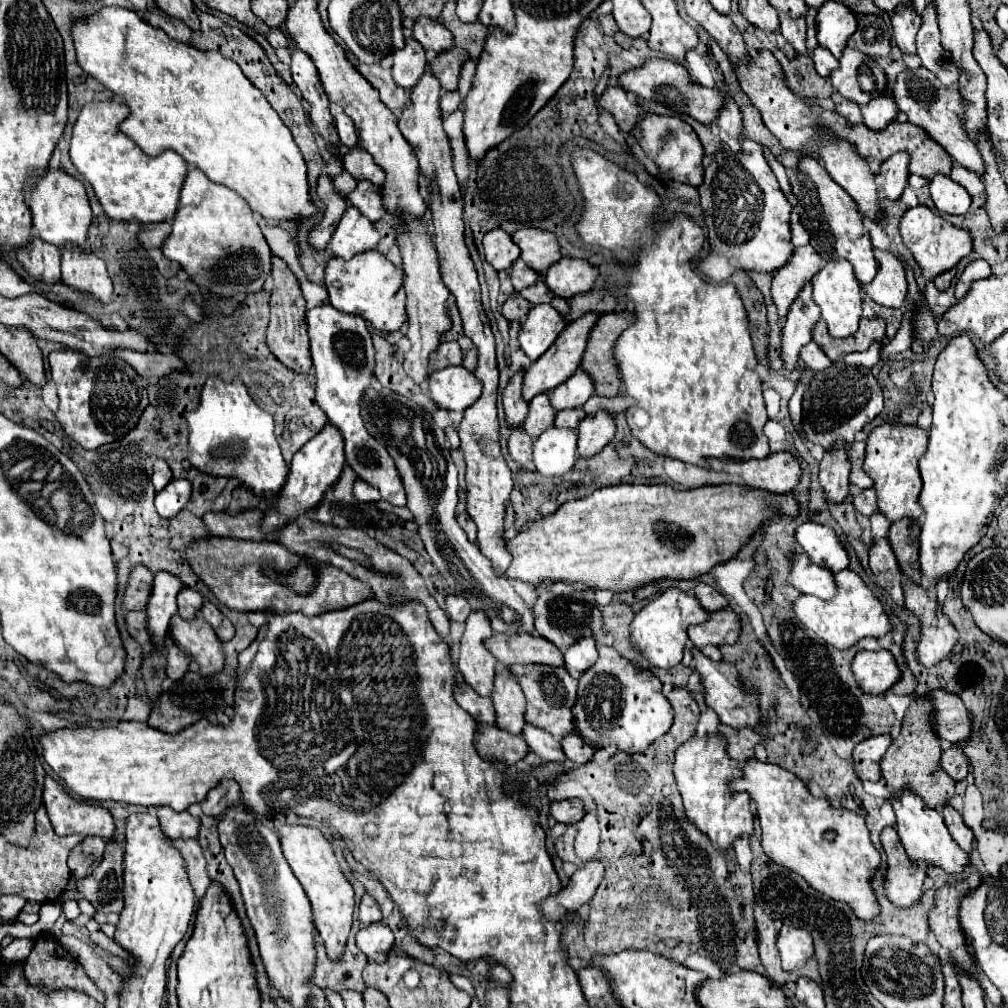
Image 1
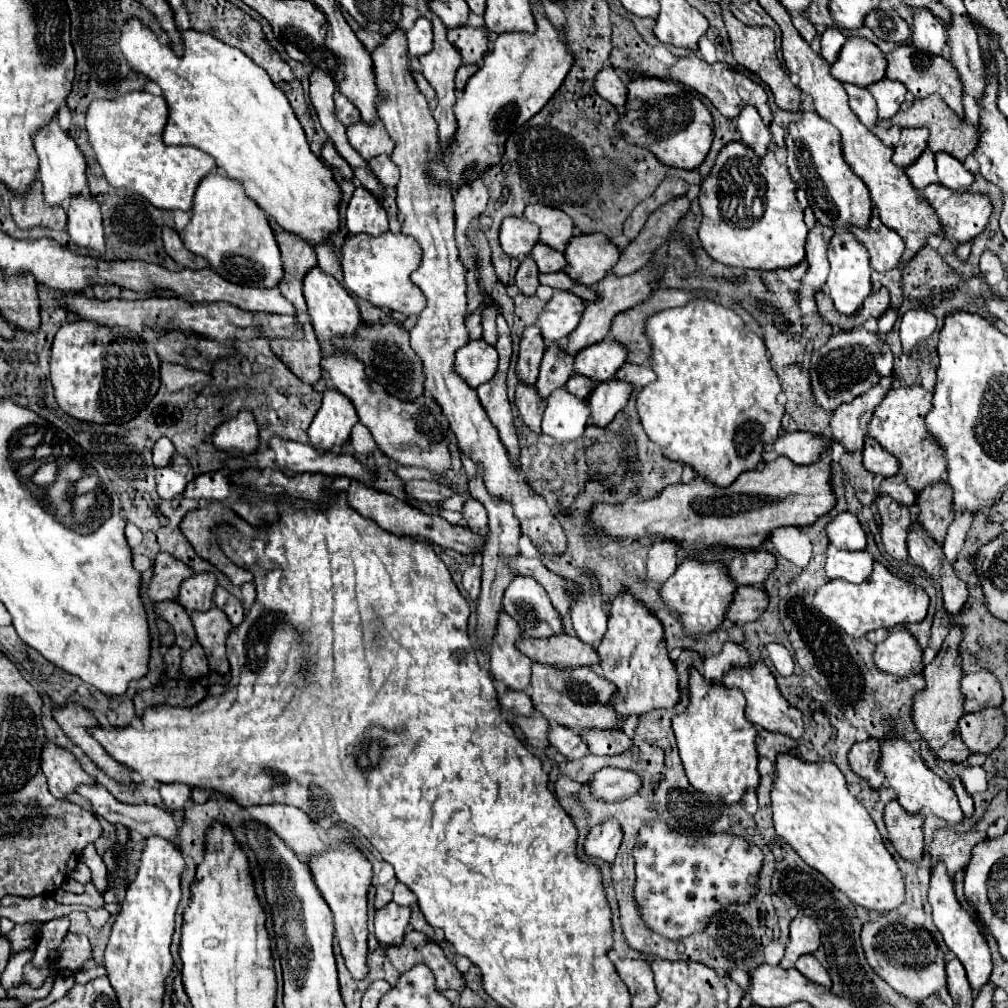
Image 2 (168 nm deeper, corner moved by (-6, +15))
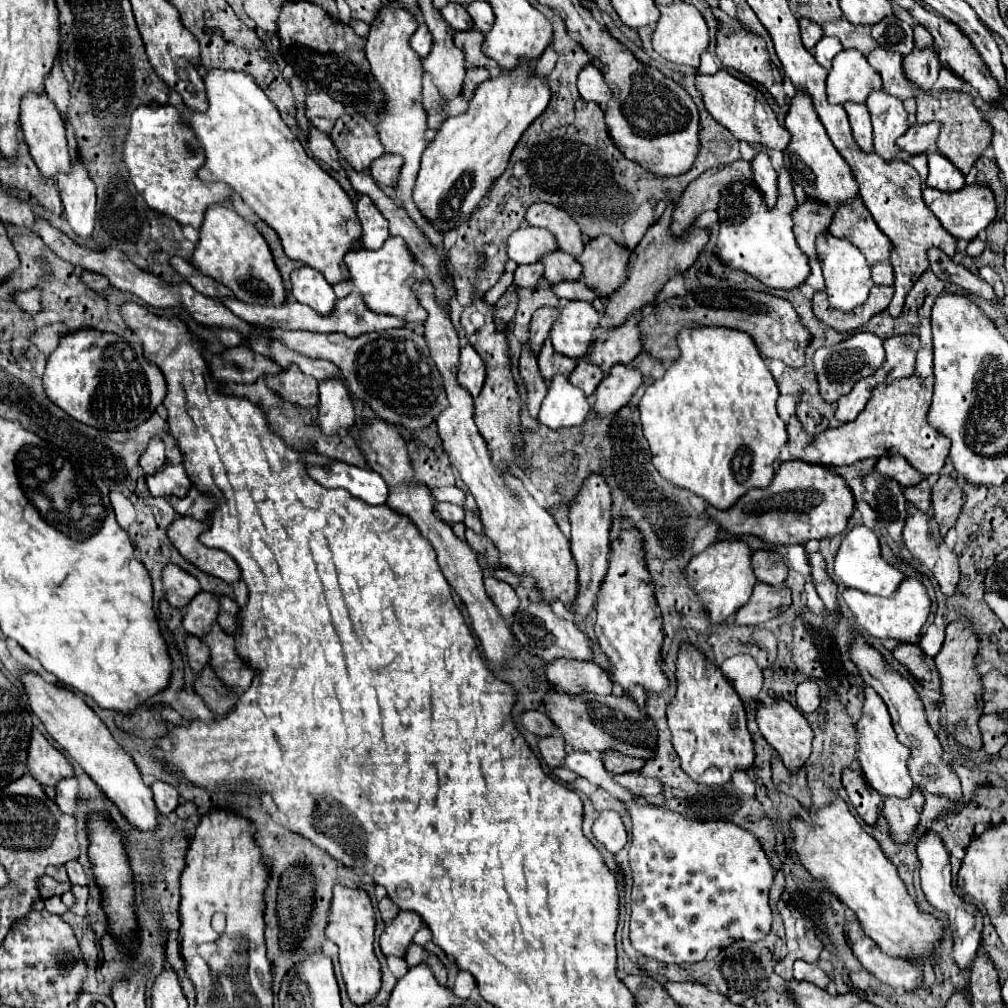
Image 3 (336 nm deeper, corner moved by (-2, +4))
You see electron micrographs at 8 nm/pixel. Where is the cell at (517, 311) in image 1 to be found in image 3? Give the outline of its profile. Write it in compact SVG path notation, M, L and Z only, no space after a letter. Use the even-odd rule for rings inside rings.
M543 263L519 265L515 271L515 285L517 287L535 287L541 277L543 277Z

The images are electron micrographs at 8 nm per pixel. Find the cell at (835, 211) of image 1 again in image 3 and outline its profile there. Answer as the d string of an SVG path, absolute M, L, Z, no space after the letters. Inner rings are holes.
M797 91L797 95L789 101L785 127L791 133L791 143L783 151L785 167L791 171L793 181L805 187L807 197L819 199L821 203L835 203L837 207L843 205L843 201L847 199L855 199L857 187L851 169L847 167L845 159L835 151L831 139L827 139L827 133L823 131L823 123L819 123L811 97L805 91Z

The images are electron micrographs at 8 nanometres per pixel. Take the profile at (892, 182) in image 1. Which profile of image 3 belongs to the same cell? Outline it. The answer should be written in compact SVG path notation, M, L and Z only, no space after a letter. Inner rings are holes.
M915 123L909 127L909 131L905 135L901 135L897 139L899 147L907 153L927 153L935 149L935 141L939 135L941 123Z

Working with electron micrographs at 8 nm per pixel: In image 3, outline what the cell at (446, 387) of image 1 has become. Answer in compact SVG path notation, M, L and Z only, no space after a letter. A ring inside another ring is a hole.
M469 343L461 349L461 369L457 379L473 397L479 395L485 381L485 361Z

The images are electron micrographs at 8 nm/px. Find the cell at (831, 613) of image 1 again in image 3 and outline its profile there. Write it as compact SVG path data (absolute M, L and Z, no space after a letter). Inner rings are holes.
M907 579L901 583L899 593L895 597L875 597L857 589L847 589L843 593L843 599L851 613L857 617L857 625L867 631L873 637L879 639L899 639L903 643L919 643L921 627L925 625L929 611L931 611L931 599L927 595L925 585L919 579Z

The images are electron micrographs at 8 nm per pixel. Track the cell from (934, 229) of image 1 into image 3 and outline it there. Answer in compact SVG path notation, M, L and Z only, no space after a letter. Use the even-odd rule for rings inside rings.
M979 183L965 185L963 189L959 189L955 193L943 193L939 189L927 187L923 191L923 199L925 199L927 207L935 213L935 217L943 223L943 227L957 239L965 239L965 241L975 239L979 235L979 231L983 231L997 215L993 191L987 185L979 185Z

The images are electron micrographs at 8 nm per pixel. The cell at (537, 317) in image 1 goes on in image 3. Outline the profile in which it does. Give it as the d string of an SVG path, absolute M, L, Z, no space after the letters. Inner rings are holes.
M569 301L561 307L561 315L555 321L549 337L551 337L553 347L555 347L557 353L579 359L579 357L585 357L589 353L589 349L593 345L593 331L597 329L597 325L599 325L599 313L591 303L587 303L587 301Z

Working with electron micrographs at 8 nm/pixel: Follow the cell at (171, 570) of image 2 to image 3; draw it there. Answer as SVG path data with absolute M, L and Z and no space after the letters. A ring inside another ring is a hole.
M171 563L163 569L163 589L167 601L179 609L185 607L201 591L199 581L193 575L187 575L187 571Z

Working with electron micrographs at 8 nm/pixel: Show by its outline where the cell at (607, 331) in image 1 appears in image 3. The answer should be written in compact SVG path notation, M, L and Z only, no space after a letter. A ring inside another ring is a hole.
M693 289L685 297L669 297L657 303L641 323L643 329L643 349L655 359L667 363L679 357L675 351L675 337L681 329L689 327L727 327L745 331L753 337L759 353L769 359L779 359L789 367L805 365L805 349L811 343L811 333L801 325L797 311L787 299L757 293L757 291L731 291L731 289Z

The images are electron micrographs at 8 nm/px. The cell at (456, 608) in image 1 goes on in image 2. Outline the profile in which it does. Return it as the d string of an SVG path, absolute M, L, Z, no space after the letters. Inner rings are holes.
M471 564L463 572L463 588L469 592L471 600L477 600L477 596L479 596L479 584L481 584L481 580L479 580L479 566Z

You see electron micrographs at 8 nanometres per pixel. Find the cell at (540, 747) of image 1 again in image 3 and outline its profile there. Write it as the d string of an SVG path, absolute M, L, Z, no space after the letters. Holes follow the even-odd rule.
M569 751L565 767L623 801L633 819L629 849L629 863L633 869L629 939L635 951L663 963L699 963L711 949L725 949L739 939L761 941L771 931L773 913L769 907L769 889L775 869L769 863L759 839L751 831L729 821L701 821L653 803L639 803L633 791L613 781L613 775L605 769L599 755Z

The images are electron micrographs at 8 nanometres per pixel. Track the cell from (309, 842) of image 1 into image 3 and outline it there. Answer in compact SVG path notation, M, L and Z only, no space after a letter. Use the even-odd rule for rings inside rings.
M335 885L331 911L329 911L327 937L333 943L337 943L337 947L339 947L341 973L343 973L343 981L347 985L347 993L349 993L351 1003L355 1003L355 1005L369 1003L377 995L377 991L381 989L381 965L373 953L375 911L373 911L371 899L365 891L353 891L349 887Z

